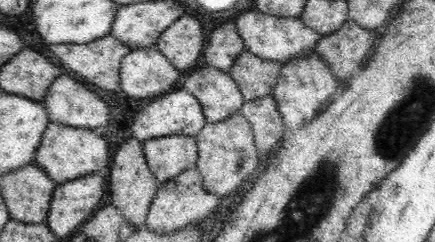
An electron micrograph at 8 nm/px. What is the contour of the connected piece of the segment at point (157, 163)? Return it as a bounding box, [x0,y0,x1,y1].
[143,134,199,184]

